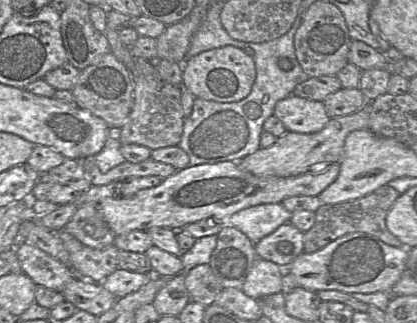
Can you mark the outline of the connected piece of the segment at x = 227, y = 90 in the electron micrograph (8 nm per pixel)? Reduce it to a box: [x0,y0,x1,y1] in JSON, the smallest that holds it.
[183,46,256,103]

